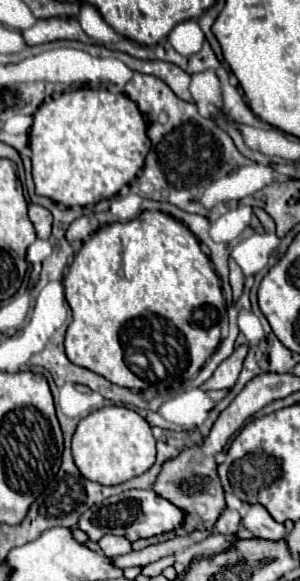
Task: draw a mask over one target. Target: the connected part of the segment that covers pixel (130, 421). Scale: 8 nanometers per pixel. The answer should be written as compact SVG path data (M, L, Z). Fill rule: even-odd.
M104 407L84 417L72 437L72 455L80 473L100 485L120 485L148 471L156 461L156 439L150 425L126 407Z

